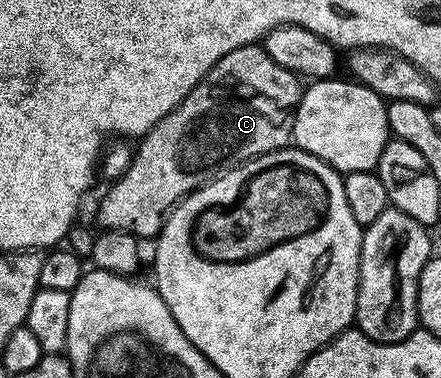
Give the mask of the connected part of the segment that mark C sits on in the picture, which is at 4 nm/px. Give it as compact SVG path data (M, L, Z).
M258 45L232 49L146 135L133 152L128 169L113 180L98 203L99 228L126 231L139 240L153 240L168 212L185 195L226 171L261 155L281 151L292 139L293 108L302 98L299 80L284 65L276 65Z

